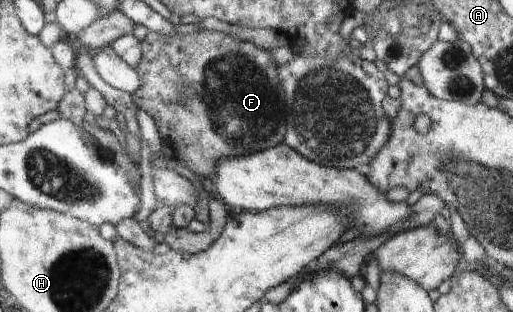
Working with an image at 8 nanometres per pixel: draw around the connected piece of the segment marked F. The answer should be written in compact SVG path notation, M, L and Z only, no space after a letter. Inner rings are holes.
M210 30L176 37L150 32L140 46L142 59L134 69L142 84L131 94L132 99L140 110L154 119L160 136L174 152L175 159L182 161L192 173L214 181L216 165L222 159L260 153L286 140L284 89L268 51Z

